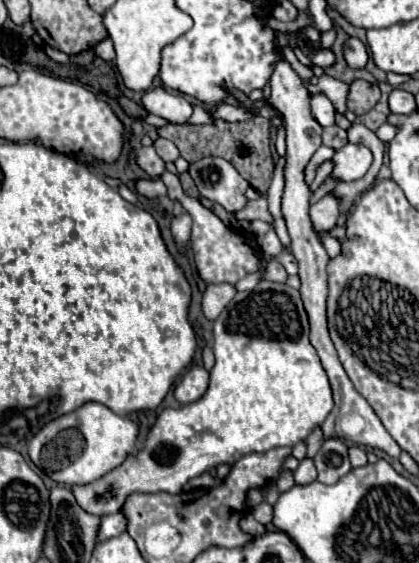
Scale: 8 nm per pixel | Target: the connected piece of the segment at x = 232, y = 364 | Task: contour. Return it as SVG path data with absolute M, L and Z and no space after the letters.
M262 279L252 291L236 293L236 297L214 321L216 365L210 371L210 387L206 395L180 409L164 409L140 451L132 453L120 467L106 473L102 479L96 479L88 485L74 485L72 493L78 505L98 517L118 513L126 495L134 491L180 493L188 479L198 477L220 463L232 465L240 457L254 451L260 453L280 445L292 447L300 441L306 441L308 435L320 427L334 409L328 375L314 345L308 339L308 333L308 313L302 305L298 289L292 289L286 283Z

